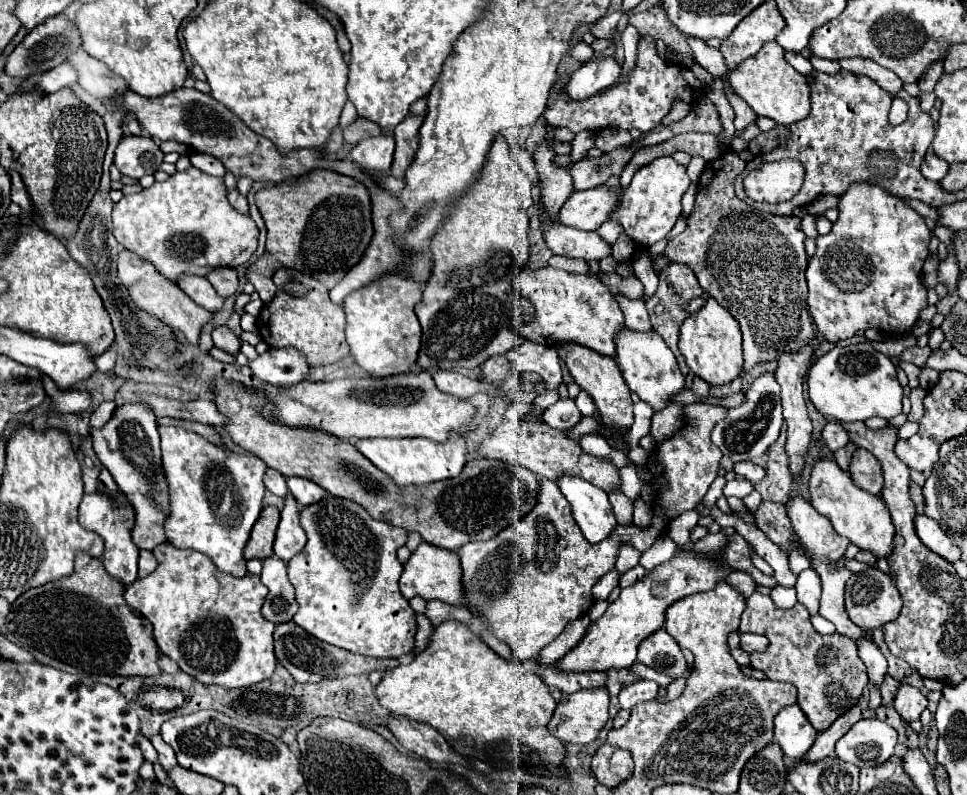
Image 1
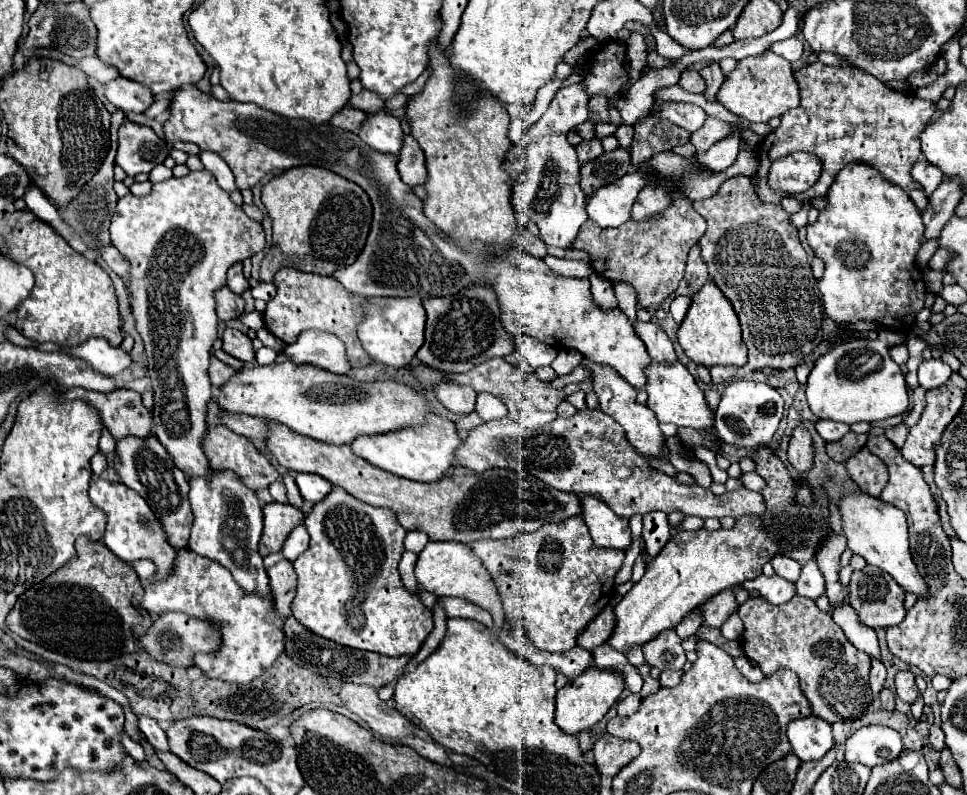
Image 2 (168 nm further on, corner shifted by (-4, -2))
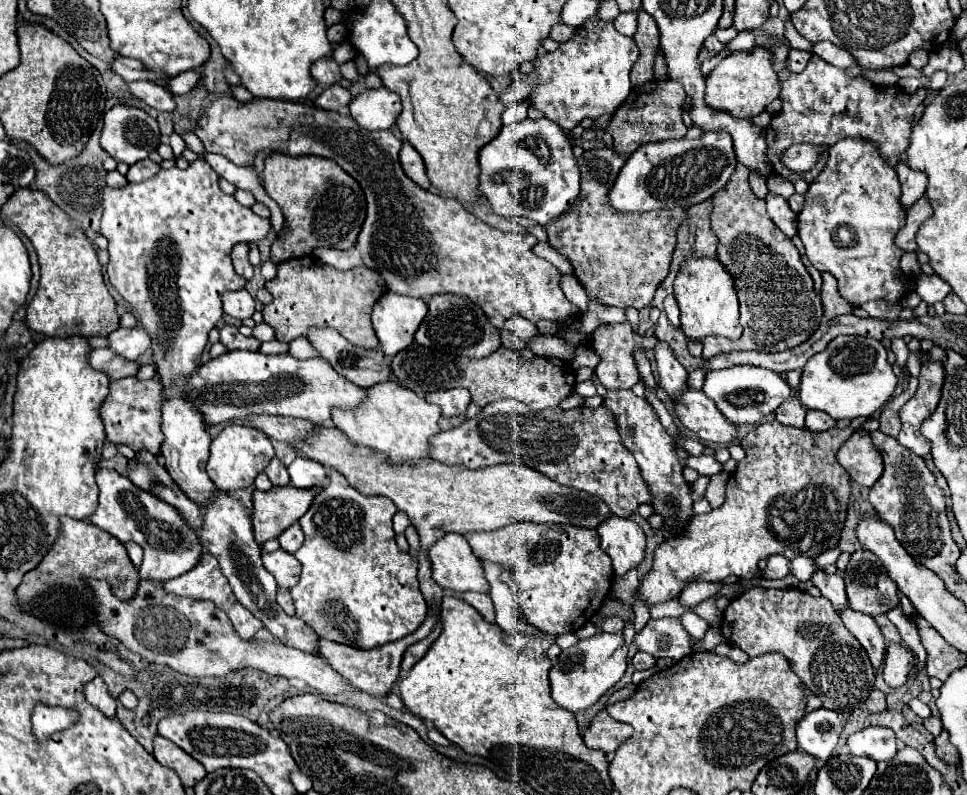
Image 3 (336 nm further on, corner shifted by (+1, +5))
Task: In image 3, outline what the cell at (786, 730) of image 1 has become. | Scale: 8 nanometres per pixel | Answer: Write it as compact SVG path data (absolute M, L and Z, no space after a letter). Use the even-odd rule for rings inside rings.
M821 707L809 713L797 725L799 749L811 753L821 761L827 761L839 741L841 731L843 731L843 723L839 719L839 713Z

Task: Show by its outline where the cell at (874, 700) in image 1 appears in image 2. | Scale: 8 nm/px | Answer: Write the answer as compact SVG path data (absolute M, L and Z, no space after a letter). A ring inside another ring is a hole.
M872 660L872 670L870 670L870 688L872 694L878 696L880 690L884 688L884 680L886 680L886 666L878 660Z

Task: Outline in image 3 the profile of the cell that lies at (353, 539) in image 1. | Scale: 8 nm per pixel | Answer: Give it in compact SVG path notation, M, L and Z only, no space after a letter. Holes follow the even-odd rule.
M329 471L329 481L313 499L309 511L299 519L305 541L297 549L295 557L301 561L303 571L299 583L291 589L291 595L297 617L307 621L319 637L357 649L375 649L407 637L423 623L427 615L427 601L419 591L417 561L413 561L413 557L405 551L399 553L395 543L391 525L395 511L397 507L387 497L361 495L341 473Z

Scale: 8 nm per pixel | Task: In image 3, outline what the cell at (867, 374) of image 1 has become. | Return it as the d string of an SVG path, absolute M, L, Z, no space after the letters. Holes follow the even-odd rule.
M839 335L803 367L799 399L807 409L825 411L833 419L857 419L871 417L879 411L891 399L895 387L897 377L881 341L859 335Z

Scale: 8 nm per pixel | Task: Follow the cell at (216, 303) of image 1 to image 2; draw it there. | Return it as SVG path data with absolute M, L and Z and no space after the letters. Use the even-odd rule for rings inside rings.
M226 286L220 288L218 292L214 292L214 298L216 298L216 314L220 320L228 322L242 314L242 308L244 308L242 296L230 292Z

